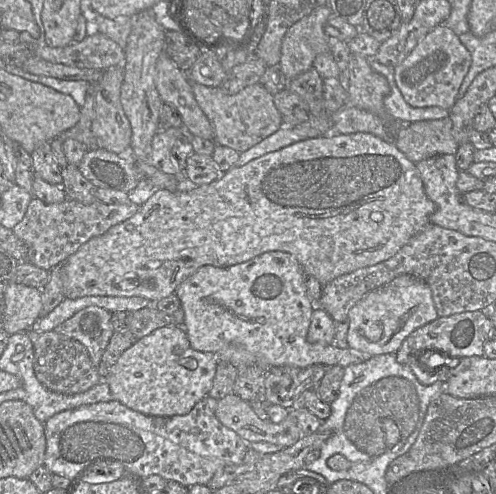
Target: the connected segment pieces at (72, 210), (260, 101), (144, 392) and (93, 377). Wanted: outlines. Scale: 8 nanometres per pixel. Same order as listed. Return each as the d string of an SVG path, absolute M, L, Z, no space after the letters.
M33 197L23 219L12 228L14 234L28 247L28 262L50 271L61 265L90 239L103 235L111 227L131 218L140 207L129 204L105 204L99 200L85 205L66 198L59 203L47 204Z
M191 82L194 97L214 130L213 142L238 153L245 152L282 127L282 116L271 95L260 83L250 85L237 94L225 94L220 87Z
M184 326L161 327L137 340L125 350L104 381L110 387L112 399L134 411L148 416L160 417L185 415L198 402L209 396L218 362L219 359L215 354L196 351L190 346Z
M28 330L33 345L33 368L38 381L47 389L64 395L83 393L103 379L90 360L87 349L78 341L54 331Z

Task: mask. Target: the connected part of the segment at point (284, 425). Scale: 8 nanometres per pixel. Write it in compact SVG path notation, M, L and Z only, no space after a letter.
M233 393L218 400L214 414L222 425L234 431L245 442L267 442L286 448L303 436L292 411L280 423L263 421L248 402Z

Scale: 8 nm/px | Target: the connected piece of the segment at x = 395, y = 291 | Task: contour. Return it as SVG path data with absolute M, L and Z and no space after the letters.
M402 275L374 290L348 313L348 348L373 356L396 354L403 341L416 329L436 320L438 314L427 283L411 275Z

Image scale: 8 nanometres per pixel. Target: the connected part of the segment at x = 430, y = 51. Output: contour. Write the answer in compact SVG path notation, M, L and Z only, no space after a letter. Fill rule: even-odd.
M445 24L431 30L394 68L394 76L404 100L414 108L440 107L450 110L471 66L471 55L458 36Z

